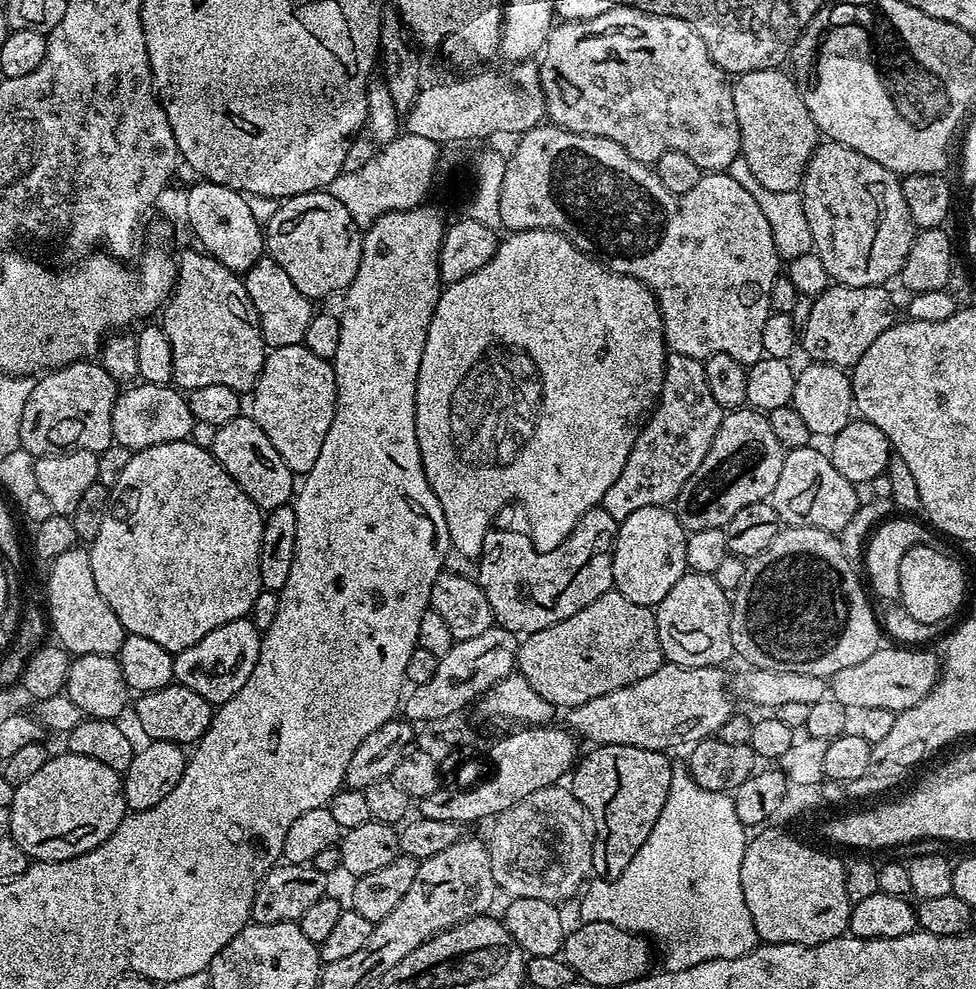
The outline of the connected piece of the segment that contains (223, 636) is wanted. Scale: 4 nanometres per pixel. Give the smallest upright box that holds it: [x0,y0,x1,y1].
[173,618,261,706]

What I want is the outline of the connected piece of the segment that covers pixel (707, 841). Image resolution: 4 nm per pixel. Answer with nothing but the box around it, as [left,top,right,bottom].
[579,767,758,972]

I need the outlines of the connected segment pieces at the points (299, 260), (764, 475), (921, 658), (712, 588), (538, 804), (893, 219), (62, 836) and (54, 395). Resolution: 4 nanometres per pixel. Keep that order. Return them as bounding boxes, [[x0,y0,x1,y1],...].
[[266,190,364,302],[674,406,785,531],[830,646,942,712],[655,572,733,668],[486,787,594,902],[798,140,918,286],[8,754,126,861],[20,359,118,458]]

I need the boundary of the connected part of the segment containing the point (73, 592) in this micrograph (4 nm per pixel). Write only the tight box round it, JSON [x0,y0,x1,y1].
[46,546,126,657]

